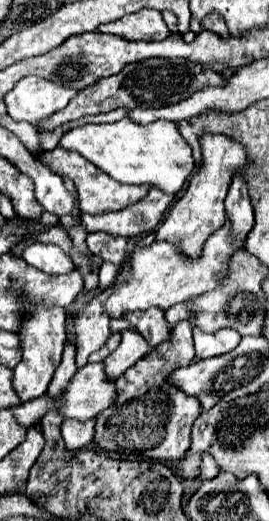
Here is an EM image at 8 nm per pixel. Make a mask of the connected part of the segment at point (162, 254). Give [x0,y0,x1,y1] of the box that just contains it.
[104,225,234,319]

